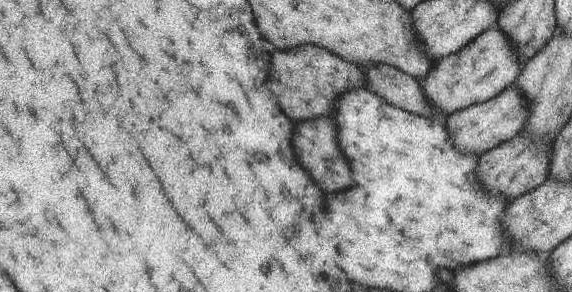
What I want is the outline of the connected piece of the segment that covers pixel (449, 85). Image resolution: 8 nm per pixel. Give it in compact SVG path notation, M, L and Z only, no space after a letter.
M494 26L475 36L473 41L453 54L437 59L418 82L429 104L433 104L445 117L464 110L471 104L486 102L501 90L513 86L523 65L523 62L517 62L515 46L507 38L507 34Z

